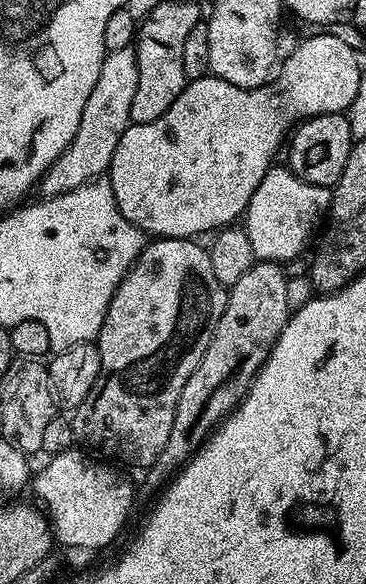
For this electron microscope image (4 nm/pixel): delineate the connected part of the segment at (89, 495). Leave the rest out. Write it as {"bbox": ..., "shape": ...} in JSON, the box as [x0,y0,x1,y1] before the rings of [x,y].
{"bbox":[31,449,133,550],"shape":[[[76,449],[55,455],[38,474],[36,471],[31,490],[37,493],[36,501],[43,507],[53,527],[53,537],[60,545],[62,542],[77,550],[101,550],[120,536],[133,510],[133,482],[120,474],[125,472],[116,465],[98,460],[84,449]]]}

